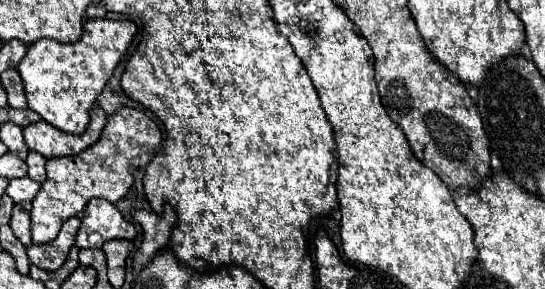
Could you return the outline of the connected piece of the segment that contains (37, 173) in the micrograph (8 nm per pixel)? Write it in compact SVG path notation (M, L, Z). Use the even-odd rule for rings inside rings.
M29 152L25 162L29 166L29 176L41 184L45 180L45 158L37 152Z

